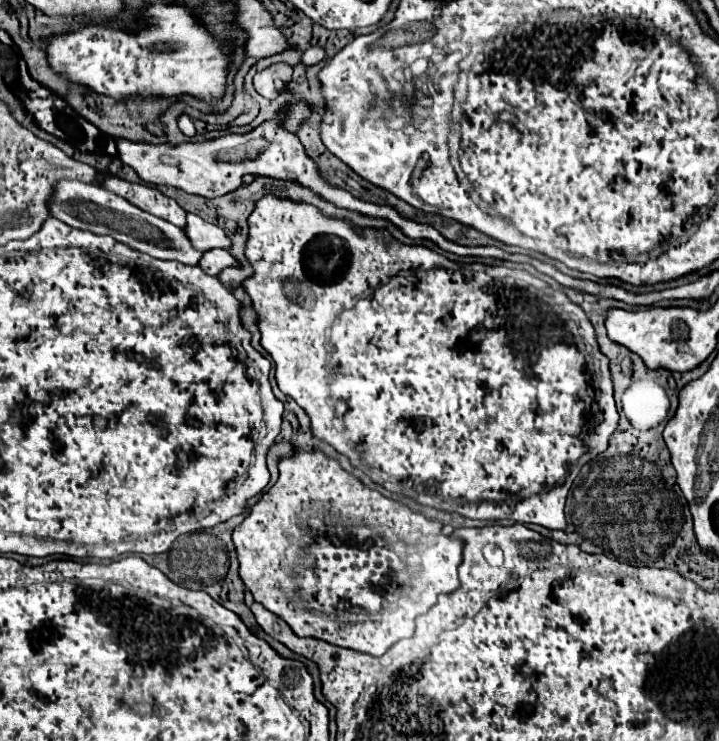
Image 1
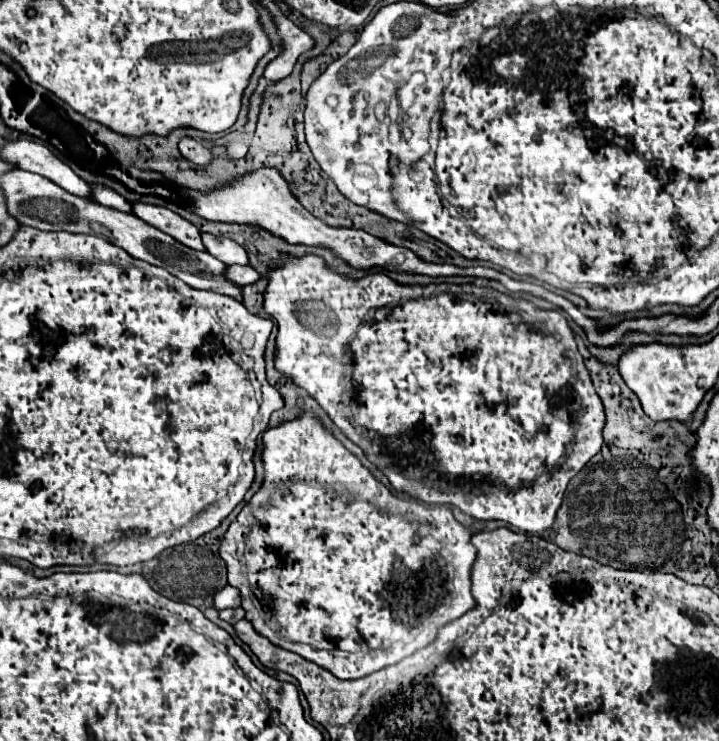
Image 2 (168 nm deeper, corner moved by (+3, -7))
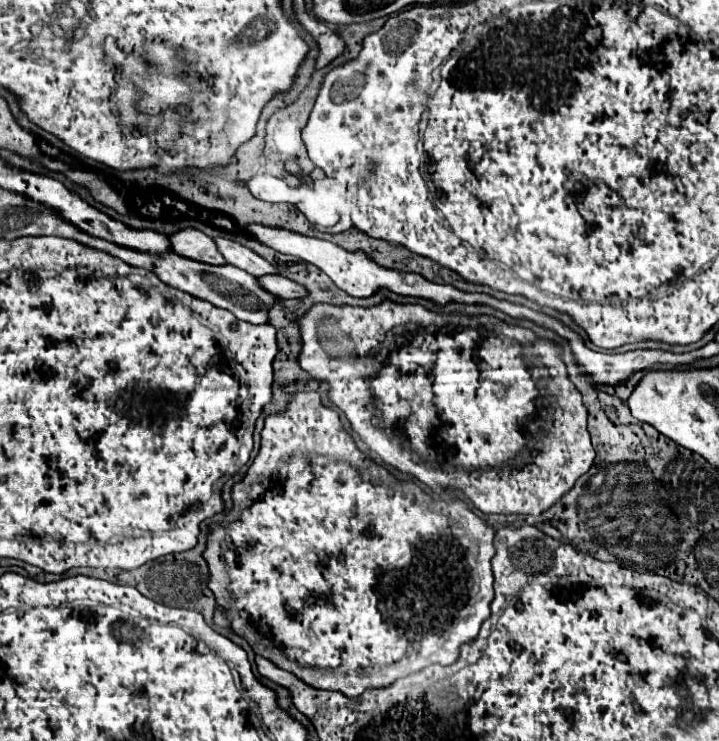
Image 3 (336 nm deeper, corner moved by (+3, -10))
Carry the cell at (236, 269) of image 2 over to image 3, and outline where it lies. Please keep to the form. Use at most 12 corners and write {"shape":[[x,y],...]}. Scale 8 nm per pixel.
{"shape":[[283,275],[259,277],[281,299],[303,299],[309,293]]}

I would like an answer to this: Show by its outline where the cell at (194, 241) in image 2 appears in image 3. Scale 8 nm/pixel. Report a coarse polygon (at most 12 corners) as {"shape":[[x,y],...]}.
{"shape":[[197,229],[169,239],[181,257],[227,265],[217,243]]}

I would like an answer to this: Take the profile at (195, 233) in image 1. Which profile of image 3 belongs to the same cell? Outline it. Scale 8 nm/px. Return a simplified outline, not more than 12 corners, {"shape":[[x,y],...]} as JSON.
{"shape":[[215,239],[227,263],[255,275],[275,275],[279,269],[249,247]]}

